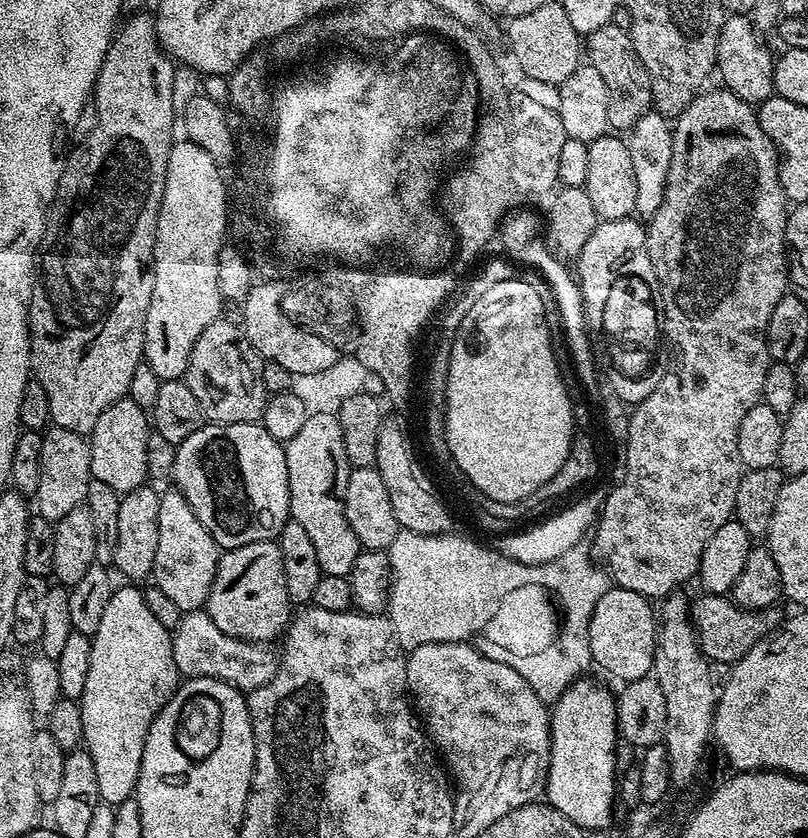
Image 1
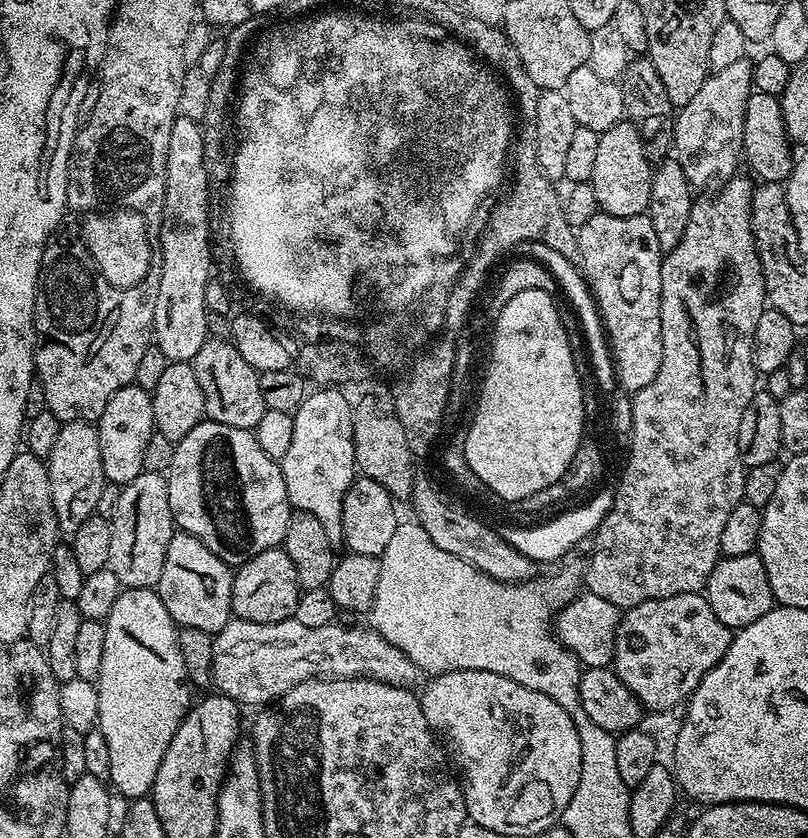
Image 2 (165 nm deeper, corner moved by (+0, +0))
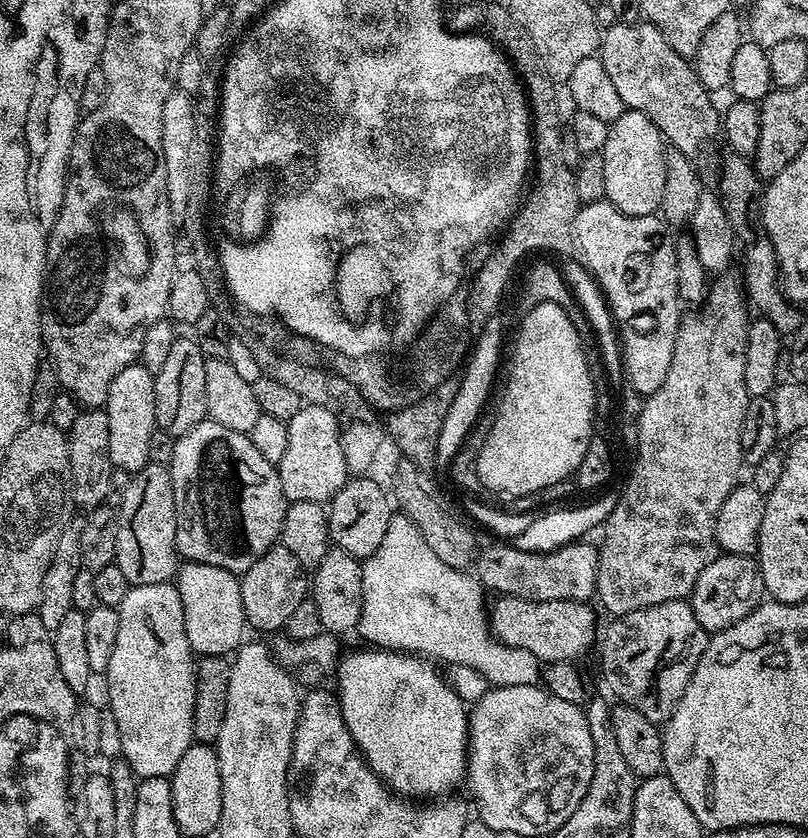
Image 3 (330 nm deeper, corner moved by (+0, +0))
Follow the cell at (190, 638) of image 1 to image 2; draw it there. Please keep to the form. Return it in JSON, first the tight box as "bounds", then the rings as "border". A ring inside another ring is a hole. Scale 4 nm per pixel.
{"bounds":[212,619,422,706],"border":[[[231,619],[212,641],[212,684],[223,695],[244,704],[268,706],[294,686],[313,678],[367,676],[390,686],[419,689],[422,671],[398,646],[386,642],[371,626],[343,628],[340,622],[311,628],[296,619],[277,624]]]}

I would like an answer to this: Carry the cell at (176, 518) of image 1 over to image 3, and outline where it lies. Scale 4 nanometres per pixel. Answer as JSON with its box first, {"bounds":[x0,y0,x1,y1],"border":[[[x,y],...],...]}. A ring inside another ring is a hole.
{"bounds":[174,560,246,658],"border":[[[190,560],[179,565],[174,583],[182,602],[186,638],[190,642],[193,653],[200,658],[206,656],[231,657],[246,640],[246,636],[244,636],[246,621],[242,610],[240,576],[230,570],[222,570],[222,566],[206,566],[202,562]]]}

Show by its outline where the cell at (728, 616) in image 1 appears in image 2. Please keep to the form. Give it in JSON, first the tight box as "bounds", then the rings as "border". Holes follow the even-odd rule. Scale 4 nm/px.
{"bounds":[611,592,733,713],"border":[[[700,592],[647,600],[627,609],[621,615],[611,667],[619,680],[640,699],[641,705],[649,713],[664,712],[675,704],[683,705],[691,697],[692,691],[700,685],[705,674],[728,653],[733,635],[733,629],[718,622],[714,610],[710,610],[707,595]]]}

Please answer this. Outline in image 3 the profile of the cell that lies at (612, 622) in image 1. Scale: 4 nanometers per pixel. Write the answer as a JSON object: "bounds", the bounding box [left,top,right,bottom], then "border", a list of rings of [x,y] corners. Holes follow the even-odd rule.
{"bounds":[490,595,597,665],"border":[[[501,595],[493,600],[496,600],[490,604],[493,636],[506,646],[534,654],[534,658],[545,665],[579,661],[579,656],[586,655],[592,643],[593,648],[597,643],[597,609],[592,609],[591,603],[582,600],[523,600],[517,596]]]}

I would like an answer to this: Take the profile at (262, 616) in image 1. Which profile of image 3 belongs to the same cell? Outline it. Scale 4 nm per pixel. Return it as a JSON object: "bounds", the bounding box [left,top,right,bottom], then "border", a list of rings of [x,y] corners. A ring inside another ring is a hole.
{"bounds":[240,546,310,632],"border":[[[274,546],[262,558],[258,558],[258,562],[254,562],[254,566],[250,566],[250,570],[246,570],[240,576],[240,589],[242,590],[242,610],[244,618],[249,629],[257,628],[260,632],[276,632],[287,629],[290,622],[290,614],[294,614],[294,610],[299,606],[310,592],[310,576],[306,569],[298,562],[298,558],[294,558],[294,554],[290,554],[290,550],[286,550],[282,546]]]}

